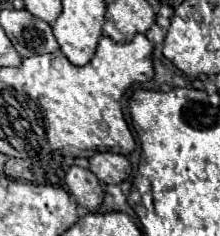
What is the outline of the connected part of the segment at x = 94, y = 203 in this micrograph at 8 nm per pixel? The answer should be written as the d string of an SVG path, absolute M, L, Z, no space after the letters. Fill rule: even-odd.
M70 167L64 183L66 183L68 191L76 197L78 205L86 207L92 213L98 211L98 207L104 199L104 189L92 171L82 169L82 167Z

